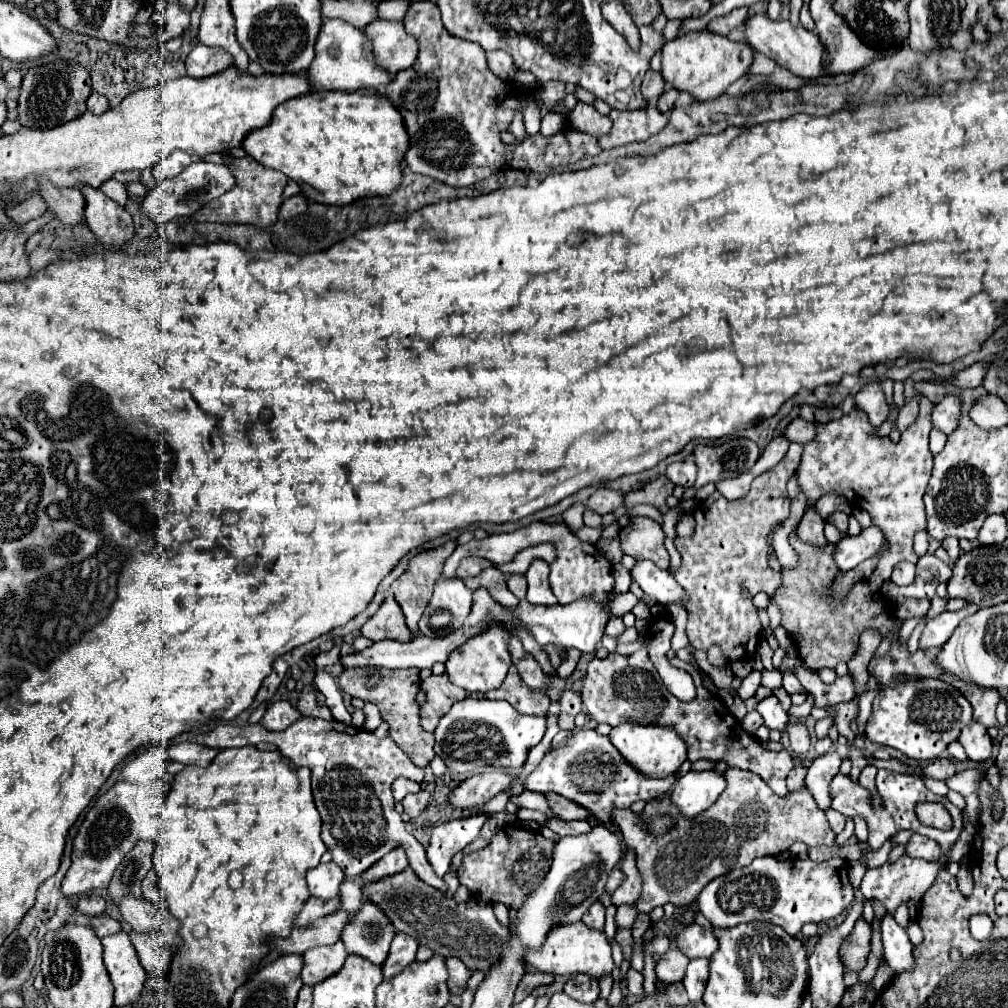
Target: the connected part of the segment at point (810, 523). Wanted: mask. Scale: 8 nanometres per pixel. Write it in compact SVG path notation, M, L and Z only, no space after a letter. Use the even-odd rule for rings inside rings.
M810 506L798 526L798 538L800 540L810 540L810 544L828 544L824 538L824 524L826 520L816 512L814 506Z

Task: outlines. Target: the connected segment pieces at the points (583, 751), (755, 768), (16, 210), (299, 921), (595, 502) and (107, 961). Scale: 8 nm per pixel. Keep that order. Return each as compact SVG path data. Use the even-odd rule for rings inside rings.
M574 730L560 748L550 750L538 768L528 776L526 790L554 792L582 808L586 808L600 824L612 822L616 808L630 808L636 800L650 800L670 792L676 782L676 774L666 778L642 776L632 764L628 764L608 736L600 736L596 730Z
M640 648L630 656L620 656L616 652L610 652L604 660L590 660L584 686L582 686L582 702L588 710L588 714L600 724L606 722L610 726L618 726L622 722L634 722L634 724L660 724L660 726L674 726L674 730L680 732L688 746L688 760L696 762L700 758L708 760L724 760L728 766L746 768L754 774L758 774L778 796L786 796L786 776L794 766L792 756L788 750L772 752L764 750L760 742L754 736L748 736L746 730L740 726L740 722L726 710L722 700L708 692L702 686L700 672L682 662L680 658L670 660L672 666L684 668L696 684L696 698L692 702L680 702L676 700L664 686L662 678L654 670L652 662L646 656L646 650Z
M30 196L30 200L22 204L10 204L10 208L6 208L6 214L18 224L26 224L32 218L40 218L44 212L46 212L46 202L40 196Z
M310 898L302 912L294 918L294 924L296 926L306 926L306 924L312 924L314 920L322 918L322 916L328 916L332 912L336 912L340 908L340 900L338 898L332 898L332 900L320 900L320 898Z
M598 488L586 502L586 508L604 516L604 514L610 514L614 512L620 504L624 502L624 494L622 492L616 492L616 490L610 490L610 488Z
M118 932L106 936L102 938L102 946L104 946L104 966L114 984L114 1004L126 1006L136 1002L144 988L146 972L136 958L128 934Z

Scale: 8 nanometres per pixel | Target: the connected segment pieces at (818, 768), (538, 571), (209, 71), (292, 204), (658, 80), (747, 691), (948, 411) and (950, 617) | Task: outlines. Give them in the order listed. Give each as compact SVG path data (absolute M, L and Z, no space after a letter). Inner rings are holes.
M830 750L830 752L818 756L818 758L810 764L810 768L808 768L806 788L812 792L816 804L818 804L822 810L828 810L828 808L830 808L828 788L830 788L830 780L838 774L842 760L844 760L844 758L842 758L836 750Z
M534 560L530 564L530 568L526 572L526 580L528 580L528 596L526 596L526 600L530 600L532 604L546 604L546 606L558 604L558 600L550 592L548 564L544 560Z
M196 44L186 58L186 70L192 78L206 78L226 70L228 66L232 66L232 62L234 60L226 50Z
M302 194L292 196L292 198L286 198L286 200L282 202L282 206L280 206L278 218L280 218L280 220L290 220L290 218L294 218L296 214L302 214L306 208L308 208L308 200L306 200Z
M648 70L646 76L644 76L644 80L642 80L642 94L648 100L654 100L662 92L664 92L664 78L662 78L662 74L654 72L654 70Z
M754 668L754 670L742 680L742 686L740 686L740 688L742 688L742 700L754 696L754 692L758 690L758 686L760 686L760 670Z
M946 396L932 412L934 428L940 428L944 434L950 434L952 430L956 430L960 422L960 410L962 410L962 398Z
M966 604L964 608L960 608L956 612L942 612L940 616L932 618L930 622L926 622L926 628L922 632L920 648L926 650L932 646L944 646L950 640L954 628L960 624L960 620L974 614L974 612L976 612L976 606Z

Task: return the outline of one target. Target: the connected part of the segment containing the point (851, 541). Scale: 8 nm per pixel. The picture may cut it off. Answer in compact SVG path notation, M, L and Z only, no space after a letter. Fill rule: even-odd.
M870 526L866 530L862 530L860 536L856 538L844 538L838 542L838 548L834 552L834 560L836 564L848 572L852 568L856 568L860 562L876 556L886 544L886 536L880 528Z

